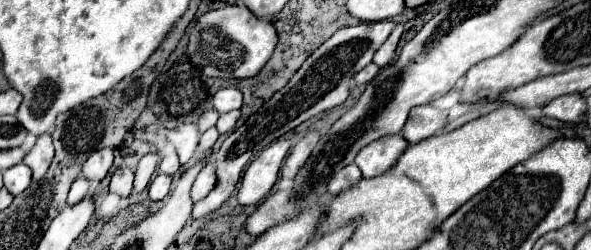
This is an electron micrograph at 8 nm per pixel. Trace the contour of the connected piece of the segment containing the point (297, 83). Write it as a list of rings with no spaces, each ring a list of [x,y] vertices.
[[[391,20],[363,22],[363,24],[357,24],[357,26],[341,28],[329,40],[325,40],[303,62],[303,66],[293,74],[293,78],[279,92],[275,92],[271,100],[267,100],[259,108],[259,112],[249,116],[249,120],[241,128],[237,128],[231,136],[227,136],[227,140],[223,142],[223,146],[215,154],[217,184],[207,194],[207,198],[203,198],[201,202],[197,202],[193,206],[193,218],[203,218],[203,216],[215,212],[233,194],[237,182],[241,180],[243,168],[267,144],[271,144],[273,140],[281,138],[283,134],[287,134],[289,130],[297,128],[301,122],[313,118],[315,114],[331,110],[335,106],[341,106],[347,100],[347,96],[349,96],[349,90],[351,90],[351,84],[353,84],[353,76],[359,70],[363,70],[373,60],[373,54],[381,48],[381,44],[387,40],[387,36],[391,34],[393,28],[395,28],[395,24]]]

